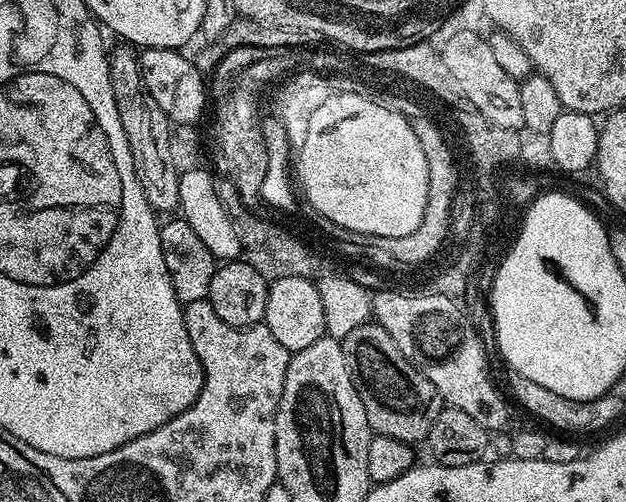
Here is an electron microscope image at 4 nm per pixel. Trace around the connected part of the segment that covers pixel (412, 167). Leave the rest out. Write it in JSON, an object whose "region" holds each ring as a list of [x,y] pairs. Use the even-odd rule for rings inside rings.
{"region":[[[328,95],[328,100],[320,99],[315,105],[317,114],[315,121],[309,126],[307,148],[301,150],[301,168],[297,172],[298,183],[306,182],[307,188],[302,192],[312,209],[318,209],[320,215],[339,228],[347,231],[359,232],[361,235],[383,235],[389,238],[398,238],[401,235],[412,234],[417,226],[421,225],[422,215],[425,214],[427,191],[429,190],[429,170],[426,166],[425,153],[418,142],[418,131],[412,121],[404,117],[393,108],[381,106],[367,97]]]}

